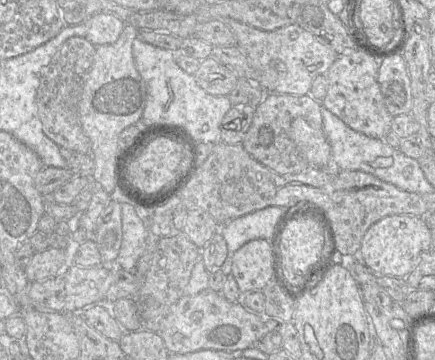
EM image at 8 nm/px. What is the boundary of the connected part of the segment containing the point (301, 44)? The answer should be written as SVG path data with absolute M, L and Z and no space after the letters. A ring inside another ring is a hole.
M217 16L211 19L220 20L231 29L236 38L236 45L251 60L253 68L259 72L259 85L266 92L309 94L314 78L326 74L339 56L327 41L296 23L273 31L265 31L229 17Z

